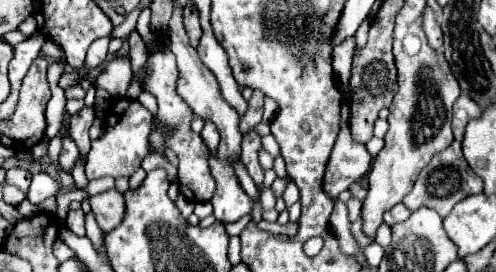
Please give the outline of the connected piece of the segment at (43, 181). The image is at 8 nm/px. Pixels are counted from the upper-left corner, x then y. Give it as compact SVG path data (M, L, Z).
M39 172L39 174L33 176L33 182L31 182L29 192L27 192L27 200L29 200L31 204L41 204L45 198L57 196L59 192L61 192L61 188L57 188L55 180L49 178L49 174Z

